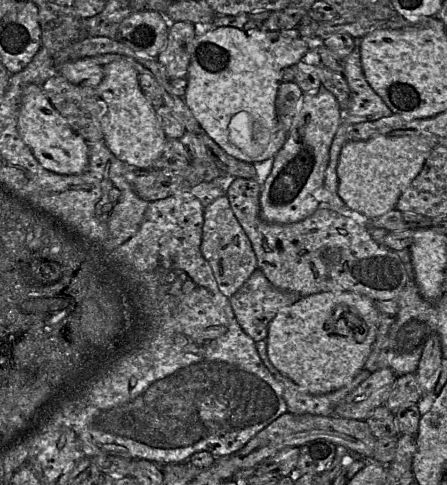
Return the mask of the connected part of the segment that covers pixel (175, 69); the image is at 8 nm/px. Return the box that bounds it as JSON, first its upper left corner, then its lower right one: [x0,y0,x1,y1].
[157,22,194,80]

